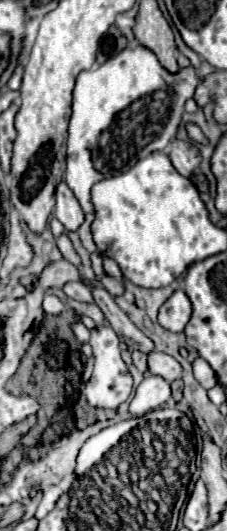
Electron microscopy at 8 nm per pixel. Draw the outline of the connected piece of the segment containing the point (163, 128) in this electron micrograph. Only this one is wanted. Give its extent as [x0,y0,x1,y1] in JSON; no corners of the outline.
[64,45,198,213]

